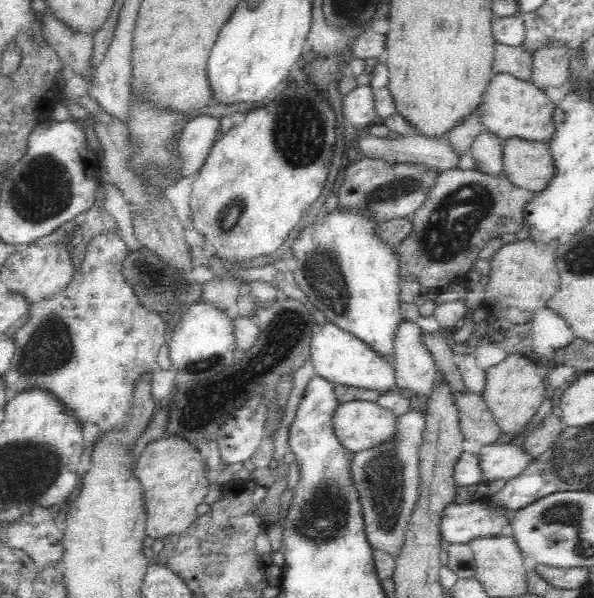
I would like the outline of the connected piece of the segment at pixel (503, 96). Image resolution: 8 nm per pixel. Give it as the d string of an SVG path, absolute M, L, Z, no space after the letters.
M510 74L493 76L477 110L479 121L486 131L505 140L518 137L524 140L549 142L554 132L554 104L544 91L540 91L529 81L522 81Z

